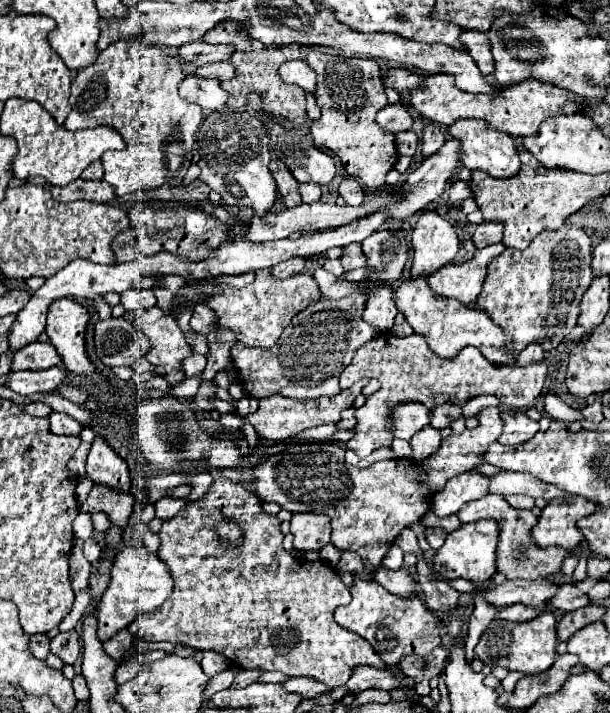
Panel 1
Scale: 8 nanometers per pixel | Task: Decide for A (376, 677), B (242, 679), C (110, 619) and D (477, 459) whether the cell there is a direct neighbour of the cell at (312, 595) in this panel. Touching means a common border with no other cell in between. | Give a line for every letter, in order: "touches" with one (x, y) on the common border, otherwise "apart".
A: touches (371, 666)
B: touches (252, 668)
C: touches (171, 589)
D: touches (256, 494)

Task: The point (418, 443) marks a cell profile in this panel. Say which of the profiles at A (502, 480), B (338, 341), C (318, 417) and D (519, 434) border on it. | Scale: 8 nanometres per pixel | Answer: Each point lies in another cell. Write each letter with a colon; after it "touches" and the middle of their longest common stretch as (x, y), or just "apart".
A: apart
B: apart
C: apart
D: apart

